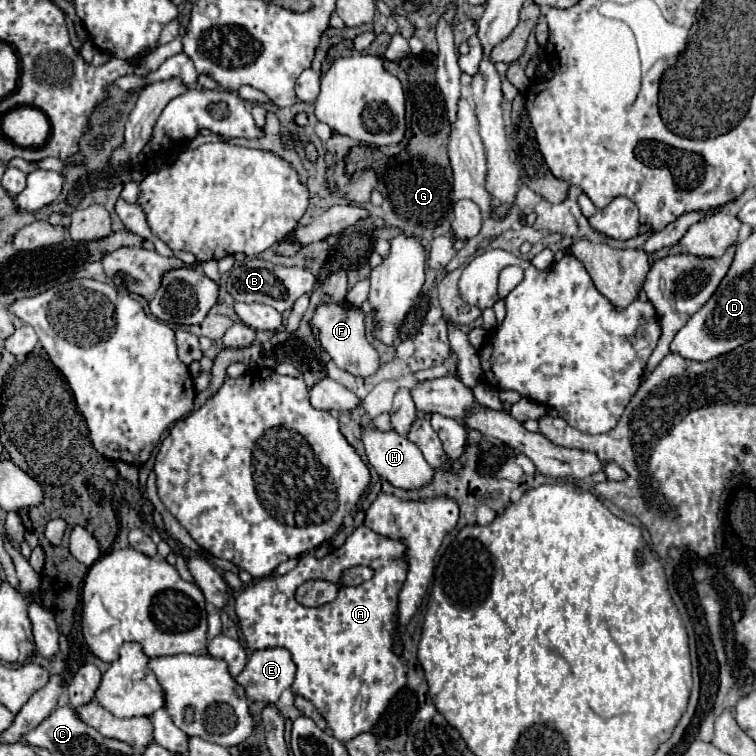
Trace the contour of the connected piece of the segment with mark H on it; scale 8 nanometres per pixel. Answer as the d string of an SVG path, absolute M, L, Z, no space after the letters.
M372 428L372 430L364 430L362 442L368 454L368 462L374 466L378 476L388 480L392 486L402 488L402 490L418 490L432 482L434 468L424 460L420 448L414 442L410 442L406 436L400 436L394 430L382 432L382 430Z

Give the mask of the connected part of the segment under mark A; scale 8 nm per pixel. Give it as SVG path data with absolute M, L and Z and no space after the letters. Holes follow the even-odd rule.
M366 526L354 530L354 534L344 542L342 548L334 550L324 558L314 558L312 554L304 554L294 570L280 578L258 578L250 586L246 586L236 598L236 614L240 620L240 628L246 636L250 650L274 648L282 646L292 652L294 664L298 668L298 676L292 684L292 694L302 694L308 698L322 718L328 722L328 728L334 732L334 738L340 742L348 742L358 734L368 732L386 710L390 698L406 684L408 664L402 656L394 654L394 630L398 626L398 592L406 580L406 562L402 560L406 546L398 540L384 538L372 532ZM352 566L370 566L374 568L374 578L360 586L340 586L338 596L322 604L318 608L306 608L296 602L294 594L298 582L306 580L328 580L340 582L342 572Z

